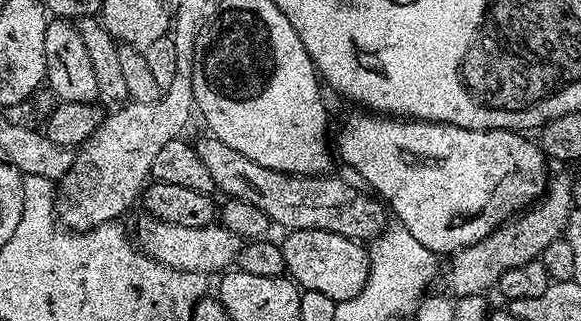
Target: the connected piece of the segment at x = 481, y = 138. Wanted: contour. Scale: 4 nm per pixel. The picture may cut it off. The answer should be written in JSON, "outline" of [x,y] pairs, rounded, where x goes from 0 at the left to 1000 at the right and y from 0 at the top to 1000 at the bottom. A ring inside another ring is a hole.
{"outline":[[[613,343],[608,361],[594,368],[585,427],[580,436],[577,427],[575,449],[585,458],[587,492],[635,573],[632,583],[666,639],[673,670],[706,717],[733,779],[783,791],[821,760],[936,607],[947,558],[947,533],[936,514],[936,470],[921,433],[907,436],[902,424],[907,421],[871,399],[802,405],[780,386],[670,368]]]}

